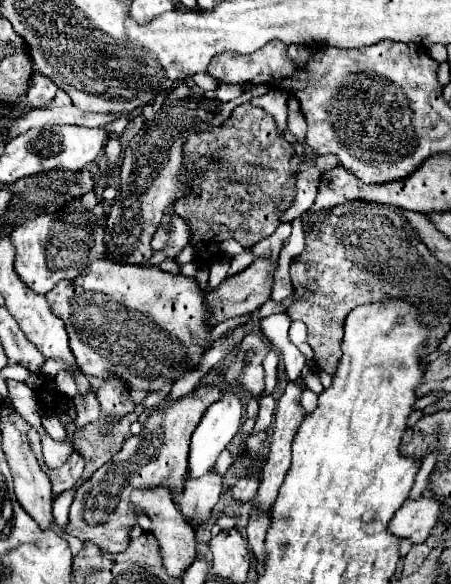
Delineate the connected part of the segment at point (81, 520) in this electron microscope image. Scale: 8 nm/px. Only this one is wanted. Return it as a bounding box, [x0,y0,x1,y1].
[68,388,222,554]

